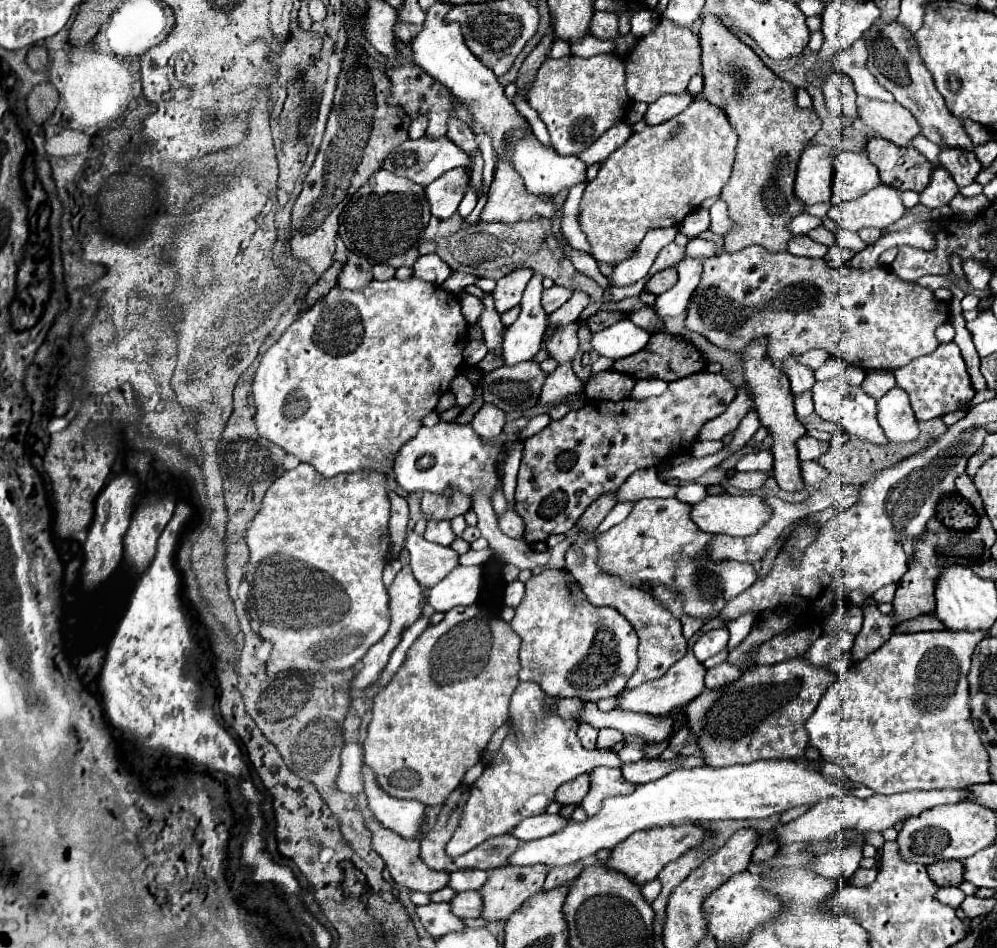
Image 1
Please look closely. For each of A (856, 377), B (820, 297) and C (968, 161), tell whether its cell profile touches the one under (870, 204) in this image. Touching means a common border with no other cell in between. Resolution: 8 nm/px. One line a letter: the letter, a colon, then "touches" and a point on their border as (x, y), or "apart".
A: apart
B: apart
C: apart

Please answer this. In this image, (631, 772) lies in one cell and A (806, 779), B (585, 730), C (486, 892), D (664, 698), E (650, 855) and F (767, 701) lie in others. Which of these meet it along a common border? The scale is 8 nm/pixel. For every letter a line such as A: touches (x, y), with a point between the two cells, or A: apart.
A: touches (668, 773)
B: apart
C: apart
D: apart
E: apart
F: touches (702, 757)

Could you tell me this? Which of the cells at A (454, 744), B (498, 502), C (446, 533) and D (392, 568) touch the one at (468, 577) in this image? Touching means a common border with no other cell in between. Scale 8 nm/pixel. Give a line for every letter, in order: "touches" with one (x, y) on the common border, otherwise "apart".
A: touches (460, 605)
B: apart
C: apart
D: apart

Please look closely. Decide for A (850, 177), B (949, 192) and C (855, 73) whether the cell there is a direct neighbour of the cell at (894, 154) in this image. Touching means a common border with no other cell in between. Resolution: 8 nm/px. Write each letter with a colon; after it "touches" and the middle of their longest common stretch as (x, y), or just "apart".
A: touches (874, 165)
B: touches (929, 179)
C: apart

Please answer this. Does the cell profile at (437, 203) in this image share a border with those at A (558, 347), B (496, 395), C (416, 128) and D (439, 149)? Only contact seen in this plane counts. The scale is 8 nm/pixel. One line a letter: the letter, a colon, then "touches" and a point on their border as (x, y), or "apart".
A: apart
B: apart
C: apart
D: touches (443, 173)

